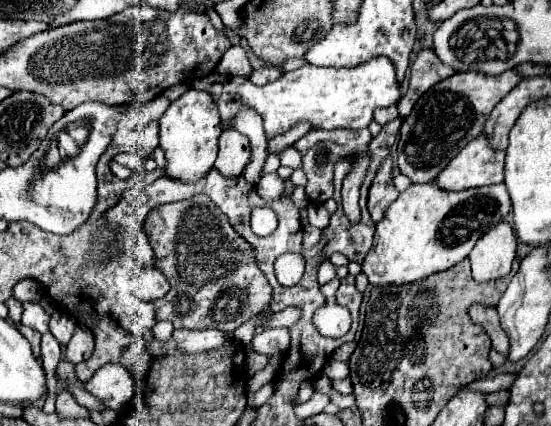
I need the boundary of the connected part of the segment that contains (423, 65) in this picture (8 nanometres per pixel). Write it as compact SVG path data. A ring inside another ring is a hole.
M422 49L418 53L414 65L412 65L410 87L408 87L406 95L398 103L400 117L406 117L412 111L414 103L420 99L420 95L424 95L430 87L434 87L438 81L450 77L452 73L456 73L456 69L440 63L432 49Z

